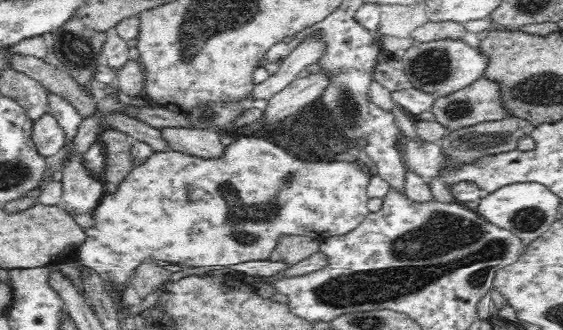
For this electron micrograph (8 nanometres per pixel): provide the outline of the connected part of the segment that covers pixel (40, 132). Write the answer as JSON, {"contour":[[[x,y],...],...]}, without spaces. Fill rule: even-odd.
{"contour":[[[43,114],[33,122],[32,134],[37,151],[44,157],[54,156],[62,150],[68,140],[64,129],[57,118],[51,114]]]}

